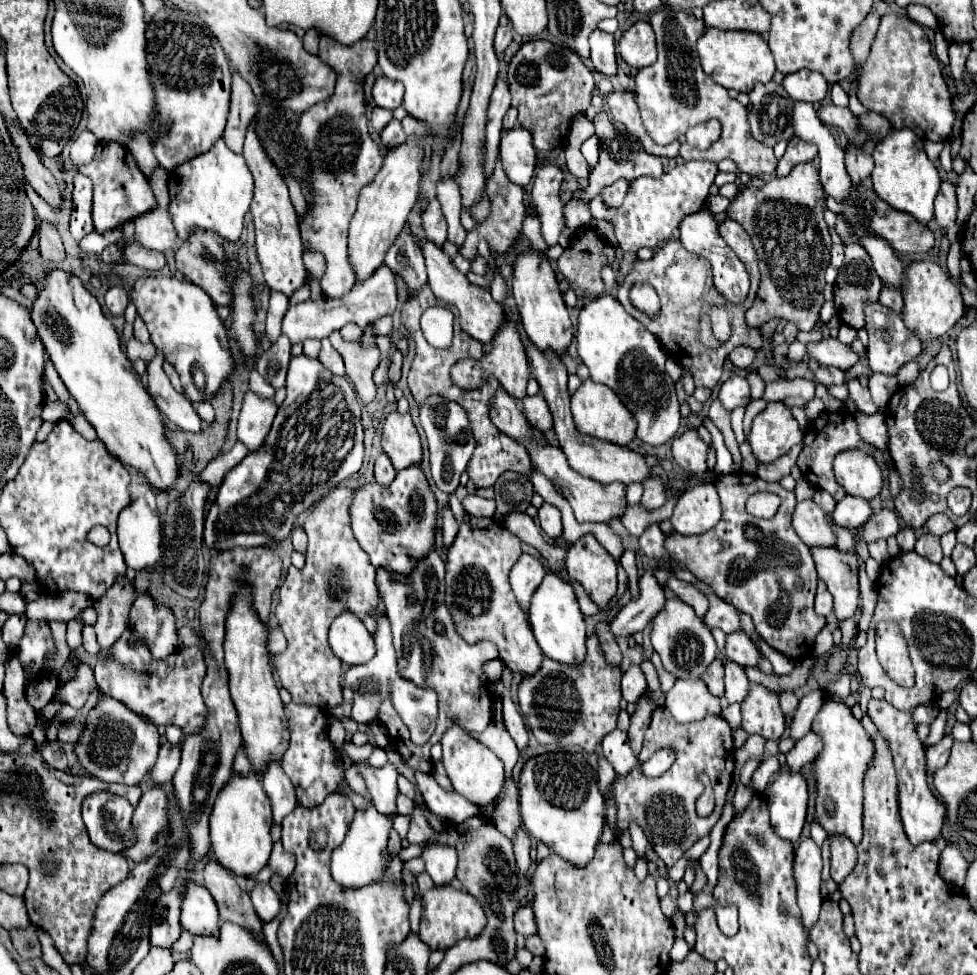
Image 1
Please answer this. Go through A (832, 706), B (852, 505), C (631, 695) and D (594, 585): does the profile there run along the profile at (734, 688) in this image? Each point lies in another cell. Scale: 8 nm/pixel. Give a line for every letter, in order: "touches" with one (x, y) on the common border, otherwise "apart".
A: apart
B: apart
C: apart
D: apart

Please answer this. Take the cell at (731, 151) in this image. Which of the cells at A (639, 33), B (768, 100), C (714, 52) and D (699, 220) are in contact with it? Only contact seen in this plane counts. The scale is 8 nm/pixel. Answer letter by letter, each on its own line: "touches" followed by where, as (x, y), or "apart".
A: touches (655, 46)
B: touches (752, 134)
C: touches (702, 66)
D: apart

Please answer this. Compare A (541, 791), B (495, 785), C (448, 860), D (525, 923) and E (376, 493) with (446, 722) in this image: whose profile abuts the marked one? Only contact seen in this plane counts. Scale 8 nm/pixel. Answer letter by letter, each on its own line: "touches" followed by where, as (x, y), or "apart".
A: apart
B: touches (451, 727)
C: apart
D: apart
E: touches (409, 573)

